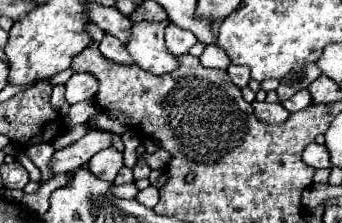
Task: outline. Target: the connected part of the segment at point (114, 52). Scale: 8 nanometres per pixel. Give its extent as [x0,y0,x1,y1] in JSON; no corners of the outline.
[99,32,133,64]

